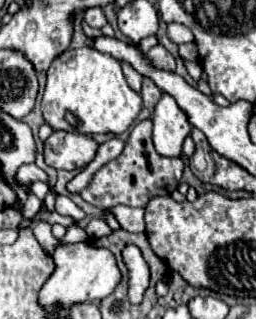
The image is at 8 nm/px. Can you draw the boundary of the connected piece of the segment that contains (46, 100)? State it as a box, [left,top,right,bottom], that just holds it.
[41,46,141,134]

